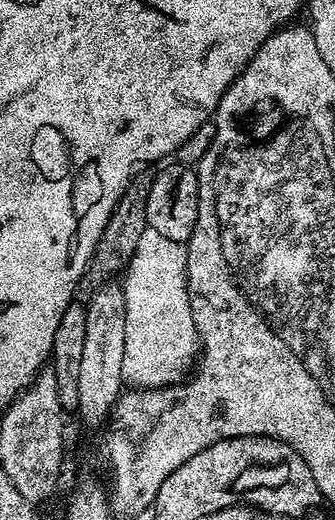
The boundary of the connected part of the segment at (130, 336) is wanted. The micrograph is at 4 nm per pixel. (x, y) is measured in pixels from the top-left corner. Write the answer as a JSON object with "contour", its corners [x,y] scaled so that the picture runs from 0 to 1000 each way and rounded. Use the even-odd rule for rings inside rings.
{"contour":[[[436,435],[388,496],[385,519],[448,521],[448,544],[424,546],[412,537],[364,544],[376,573],[364,725],[391,746],[501,744],[582,704],[597,654],[573,610],[558,517],[555,469],[507,463]]]}

